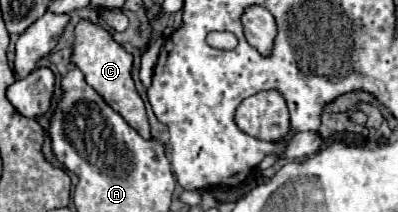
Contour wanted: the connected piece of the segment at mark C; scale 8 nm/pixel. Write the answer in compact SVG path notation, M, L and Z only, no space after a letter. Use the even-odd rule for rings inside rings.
M91 21L77 23L71 63L83 71L85 81L105 99L105 103L113 111L117 111L143 139L151 139L149 123L147 123L147 115L145 115L145 105L143 105L143 99L137 95L133 79L131 79L133 57L101 25L95 25Z

